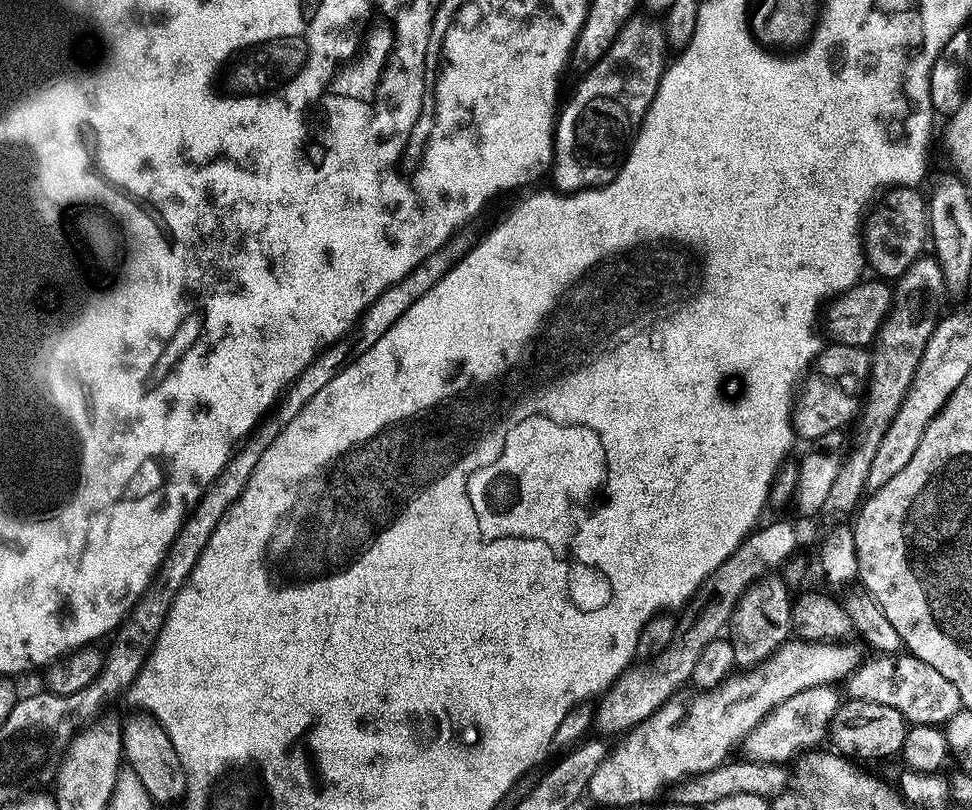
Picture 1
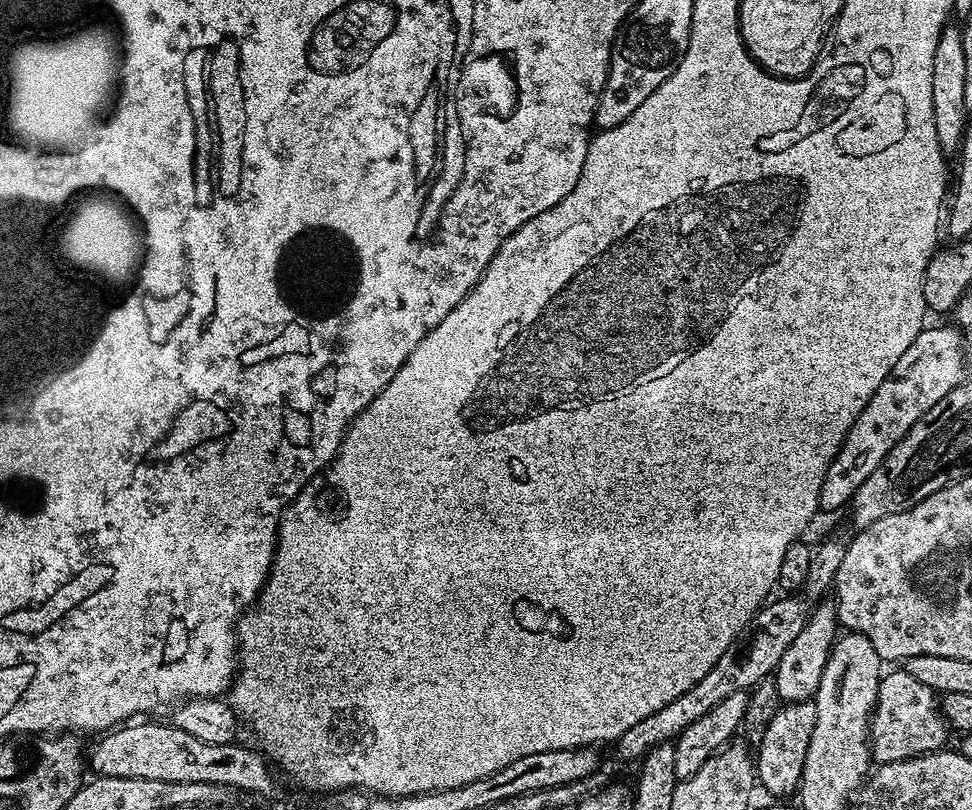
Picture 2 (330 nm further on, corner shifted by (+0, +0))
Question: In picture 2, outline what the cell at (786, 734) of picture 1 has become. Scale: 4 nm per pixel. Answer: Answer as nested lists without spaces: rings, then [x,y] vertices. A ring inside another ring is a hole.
[[[897,670],[880,677],[877,702],[872,710],[870,727],[871,759],[877,765],[894,764],[938,752],[945,747],[950,728],[938,707],[937,693],[931,692],[910,673]]]

